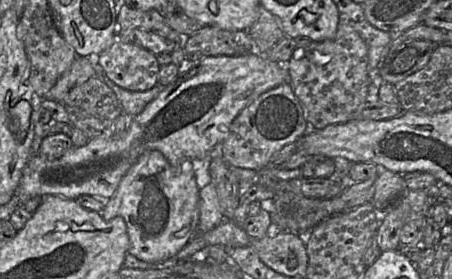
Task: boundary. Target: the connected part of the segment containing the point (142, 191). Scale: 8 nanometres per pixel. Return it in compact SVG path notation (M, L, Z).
M149 150L144 152L123 176L115 193L112 197L108 199L106 205L101 211L101 216L106 221L109 221L116 216L120 216L124 219L127 227L127 233L129 236L129 254L148 263L160 263L176 255L184 247L184 245L188 241L190 241L196 235L196 233L198 233L200 189L196 183L196 176L193 169L193 164L194 163L192 161L183 161L180 165L180 169L175 169L173 166L170 165L170 163L160 151Z

